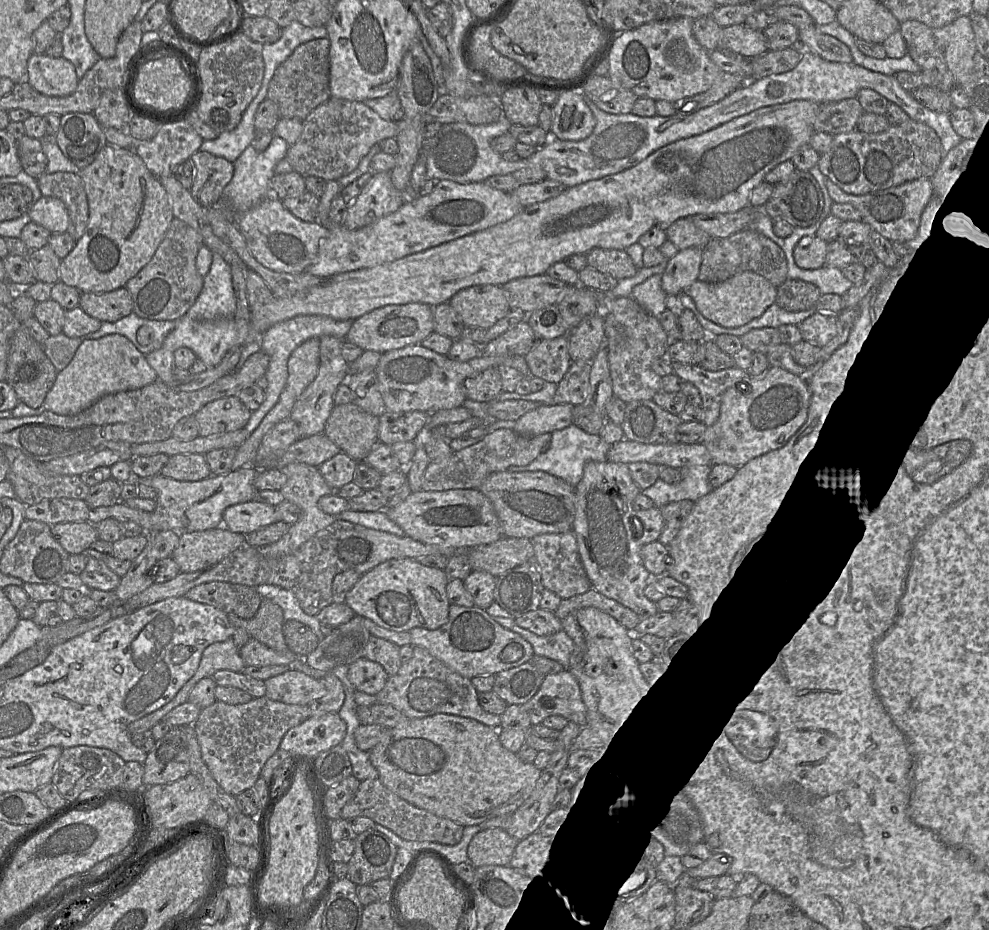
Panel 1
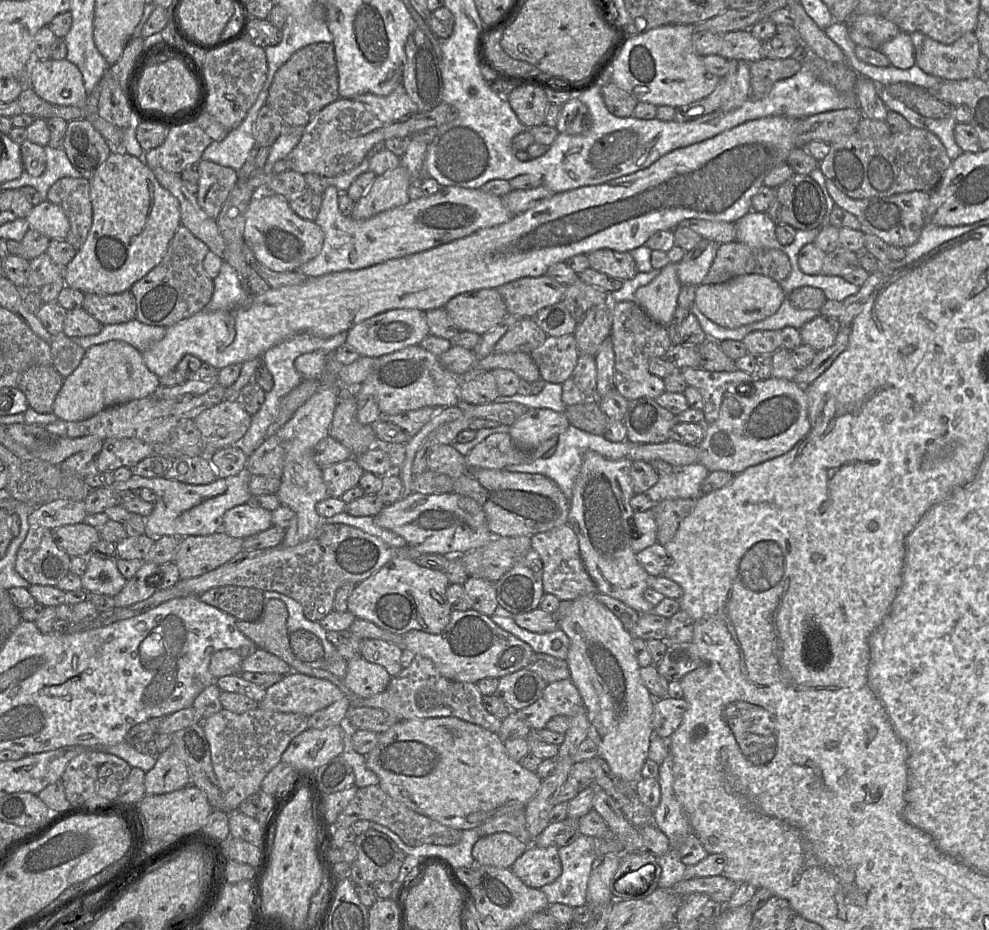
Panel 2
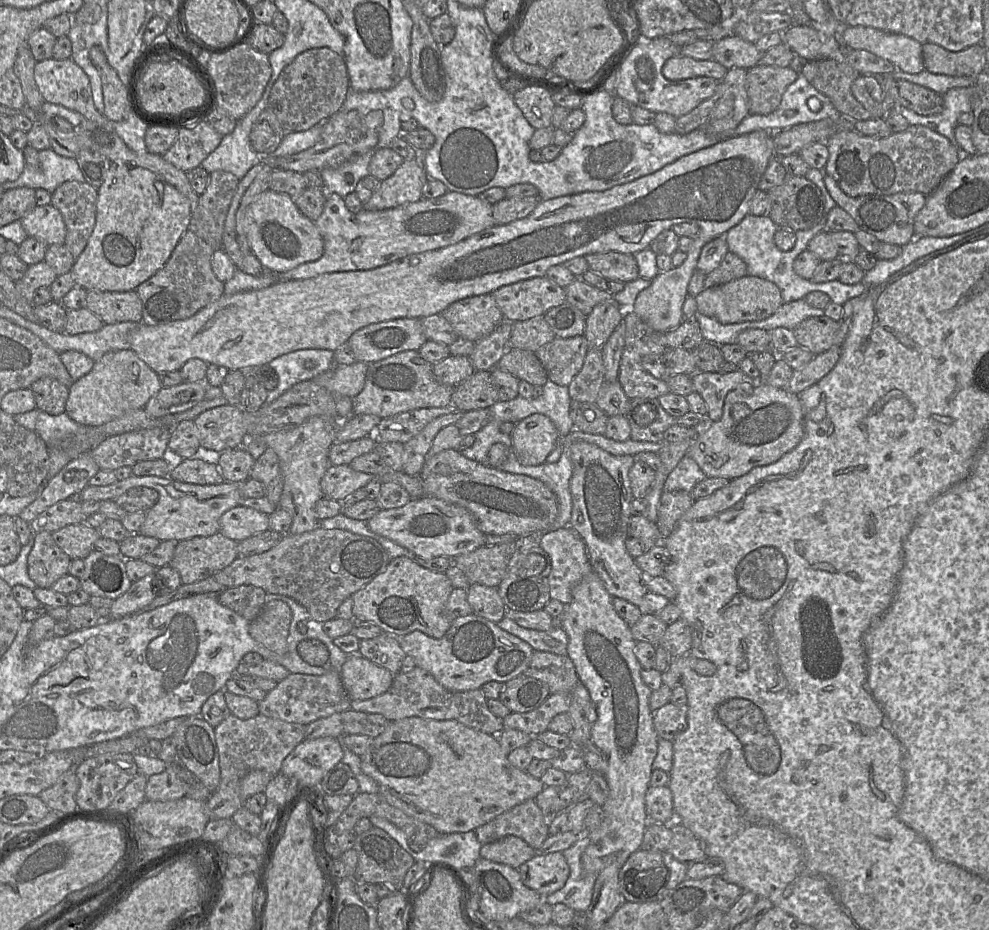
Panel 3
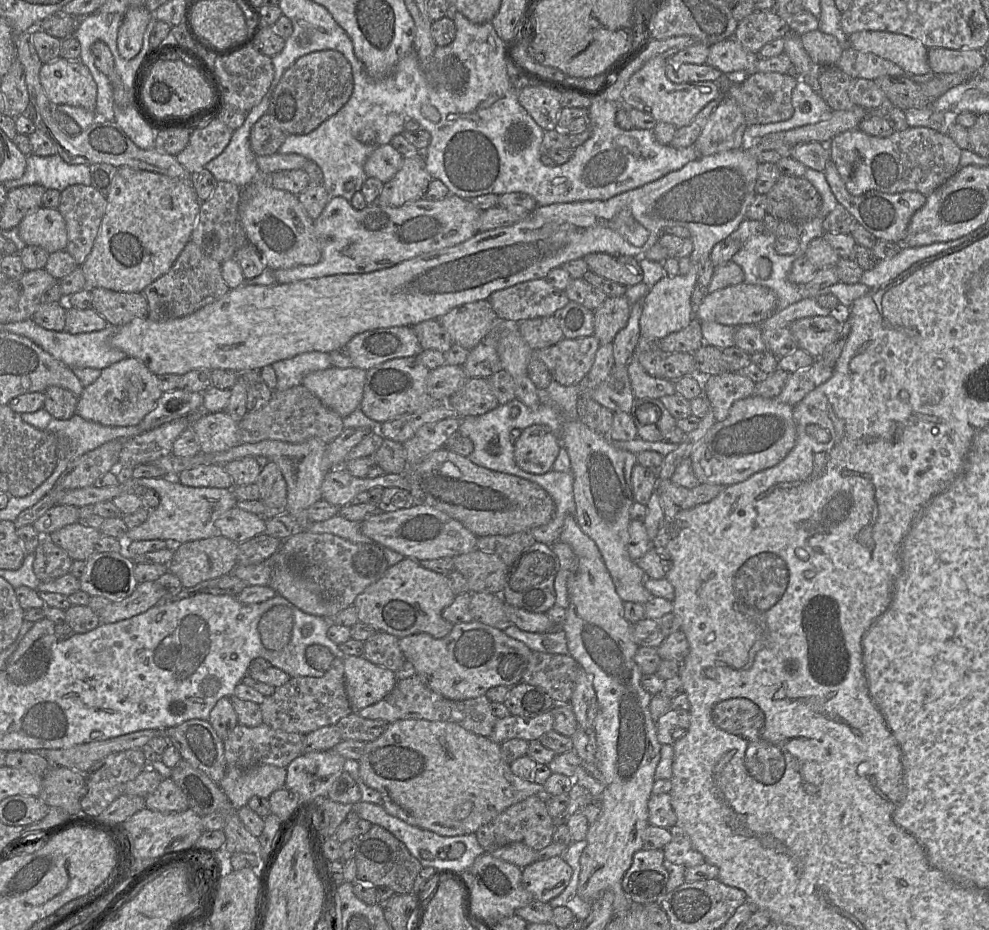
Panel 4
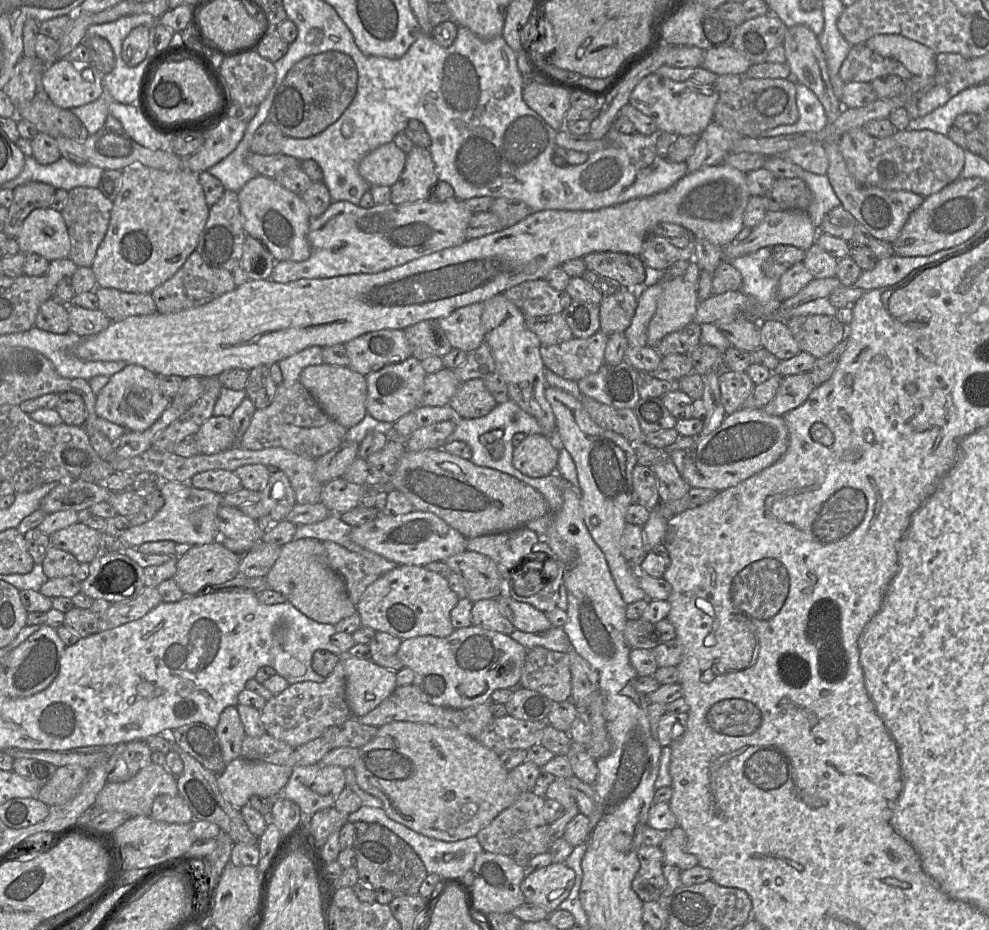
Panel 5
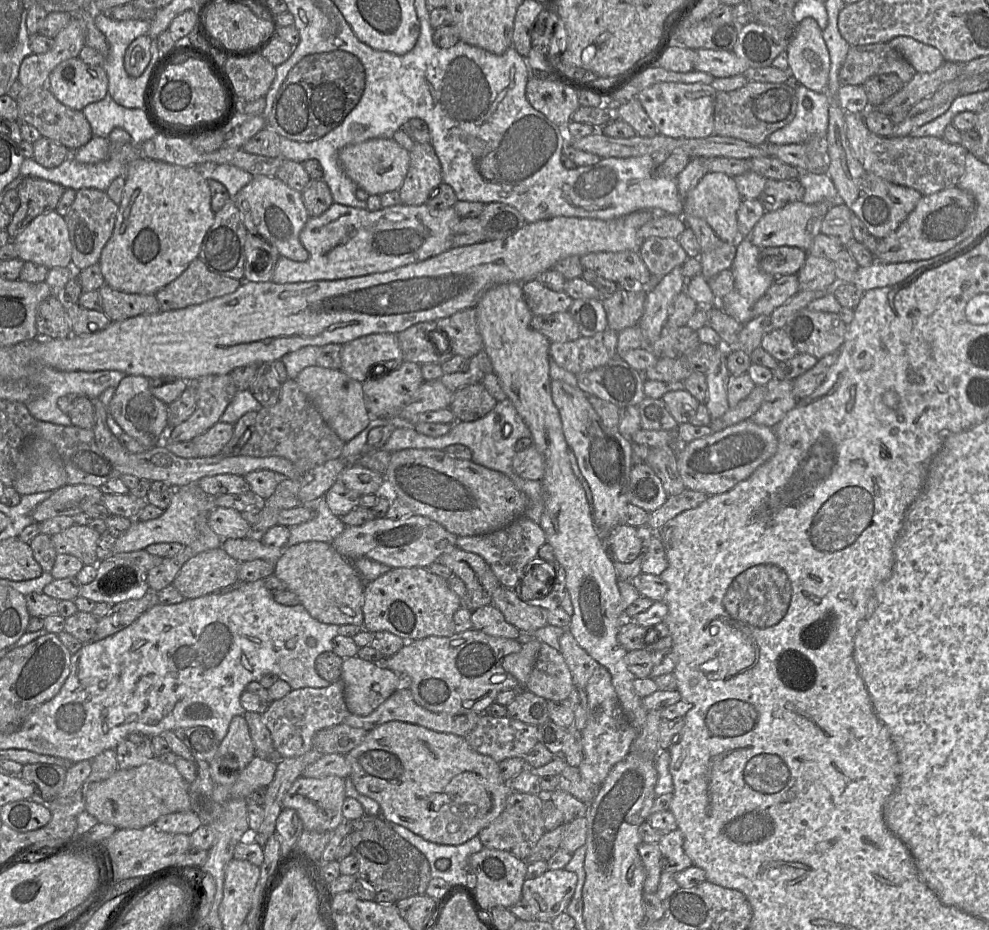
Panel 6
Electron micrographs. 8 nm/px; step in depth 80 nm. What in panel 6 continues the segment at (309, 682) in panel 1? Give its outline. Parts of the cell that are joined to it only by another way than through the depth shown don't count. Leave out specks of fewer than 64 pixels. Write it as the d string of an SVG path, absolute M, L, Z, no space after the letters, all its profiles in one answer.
M340 679L324 688L292 689L284 697L271 701L261 716L271 733L275 750L279 756L292 758L313 749L314 735L324 728L341 724L348 714L344 699L344 684Z

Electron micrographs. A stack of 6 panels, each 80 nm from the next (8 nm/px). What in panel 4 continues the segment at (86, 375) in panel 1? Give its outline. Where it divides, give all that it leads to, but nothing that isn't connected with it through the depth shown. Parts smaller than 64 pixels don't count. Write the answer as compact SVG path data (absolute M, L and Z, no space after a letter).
M127 356L102 369L97 380L84 387L76 414L104 426L134 426L156 407L162 394L159 377L140 360Z

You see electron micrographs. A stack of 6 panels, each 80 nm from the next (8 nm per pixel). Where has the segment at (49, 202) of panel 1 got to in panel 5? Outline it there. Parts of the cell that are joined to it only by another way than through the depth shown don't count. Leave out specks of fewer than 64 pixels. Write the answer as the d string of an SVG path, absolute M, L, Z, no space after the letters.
M52 208L33 210L16 237L20 253L34 253L48 261L69 257L70 239L63 216Z

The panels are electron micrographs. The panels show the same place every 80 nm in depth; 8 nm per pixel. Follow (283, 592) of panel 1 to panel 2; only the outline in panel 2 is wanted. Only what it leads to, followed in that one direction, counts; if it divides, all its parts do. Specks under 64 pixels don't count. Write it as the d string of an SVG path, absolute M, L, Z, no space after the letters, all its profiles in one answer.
M264 591L264 596L266 599L278 599L285 603L288 610L287 618L287 630L289 633L298 630L305 629L314 633L322 642L324 648L324 666L327 667L327 662L332 656L331 647L335 647L326 636L326 631L324 627L320 625L318 621L311 621L307 619L303 613L302 606L285 594L274 591Z

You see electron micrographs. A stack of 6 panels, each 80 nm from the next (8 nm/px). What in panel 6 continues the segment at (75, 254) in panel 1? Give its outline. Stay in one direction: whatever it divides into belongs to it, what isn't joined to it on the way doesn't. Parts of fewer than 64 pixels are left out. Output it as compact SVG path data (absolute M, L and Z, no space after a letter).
M141 157L127 164L124 177L125 185L123 189L122 200L118 205L118 212L114 230L111 237L101 251L98 263L100 265L105 284L110 286L111 288L125 293L155 295L157 291L175 280L194 259L198 258L201 243L207 231L214 222L215 213L211 208L211 192L207 183L207 176L201 173L201 171L199 171L199 168L197 168L196 166L180 166L164 161Z

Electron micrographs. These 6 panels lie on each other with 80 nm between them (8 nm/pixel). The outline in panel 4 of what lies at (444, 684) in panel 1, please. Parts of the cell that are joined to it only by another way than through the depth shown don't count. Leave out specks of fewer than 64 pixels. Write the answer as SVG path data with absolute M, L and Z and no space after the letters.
M414 674L397 680L393 689L383 699L361 709L358 714L366 719L382 719L387 723L403 719L452 722L469 732L489 738L497 721L490 710L490 703L491 701L485 695L466 700L447 699L430 689Z

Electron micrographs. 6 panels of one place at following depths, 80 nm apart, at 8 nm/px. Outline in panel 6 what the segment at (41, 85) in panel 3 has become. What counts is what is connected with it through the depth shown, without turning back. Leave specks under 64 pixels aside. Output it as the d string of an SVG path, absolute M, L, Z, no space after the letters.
M78 57L58 64L50 73L48 89L63 105L82 111L108 94L108 77L100 65L89 65Z

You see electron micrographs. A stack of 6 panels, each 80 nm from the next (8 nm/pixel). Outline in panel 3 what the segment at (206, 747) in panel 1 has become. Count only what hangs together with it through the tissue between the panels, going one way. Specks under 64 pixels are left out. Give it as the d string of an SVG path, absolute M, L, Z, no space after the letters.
M233 714L214 728L219 753L220 782L206 802L209 820L230 819L243 806L239 784L250 771L263 770L272 775L281 771L284 759L305 740L307 725L286 722L262 714L240 719Z

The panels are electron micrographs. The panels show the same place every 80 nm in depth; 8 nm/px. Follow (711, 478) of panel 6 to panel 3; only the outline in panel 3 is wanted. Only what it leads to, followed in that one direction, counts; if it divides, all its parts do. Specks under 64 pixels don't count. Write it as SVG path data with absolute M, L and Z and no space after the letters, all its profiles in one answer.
M756 382L751 396L730 391L724 401L720 420L704 424L688 455L696 461L707 477L729 480L747 474L753 468L778 461L794 449L804 436L802 405L797 394L786 388L775 388Z

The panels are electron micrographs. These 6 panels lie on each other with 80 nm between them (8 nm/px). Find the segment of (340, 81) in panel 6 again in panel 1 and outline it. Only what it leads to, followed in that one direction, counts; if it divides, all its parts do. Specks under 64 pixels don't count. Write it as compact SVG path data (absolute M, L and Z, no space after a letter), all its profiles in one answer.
M318 38L296 47L276 68L268 85L267 98L278 106L281 118L304 121L315 108L331 98L329 84L330 41Z

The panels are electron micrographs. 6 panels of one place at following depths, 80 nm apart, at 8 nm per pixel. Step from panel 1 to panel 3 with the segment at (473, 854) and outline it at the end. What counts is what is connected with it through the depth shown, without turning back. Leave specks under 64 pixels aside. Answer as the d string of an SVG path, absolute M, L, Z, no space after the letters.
M505 836L495 842L482 845L480 849L480 858L515 869L533 858L535 854L536 850L516 836Z

